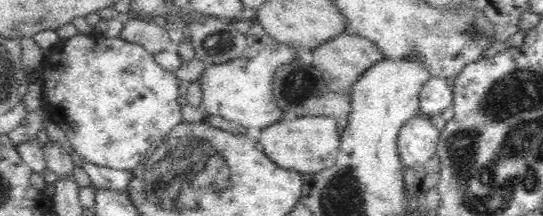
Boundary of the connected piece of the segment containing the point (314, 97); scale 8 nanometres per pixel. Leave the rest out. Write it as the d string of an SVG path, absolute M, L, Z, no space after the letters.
M301 59L275 72L275 100L282 105L288 118L330 115L339 124L340 132L346 128L352 110L350 95L346 97L341 92L332 91L323 78L323 74L313 63L308 64Z

